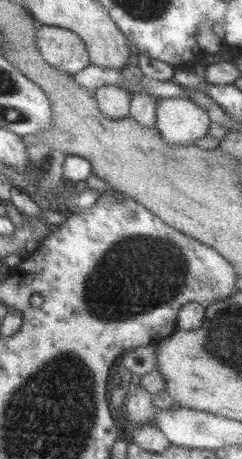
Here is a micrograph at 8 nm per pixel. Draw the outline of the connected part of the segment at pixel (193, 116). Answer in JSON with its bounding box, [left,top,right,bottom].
[155,97,210,146]

